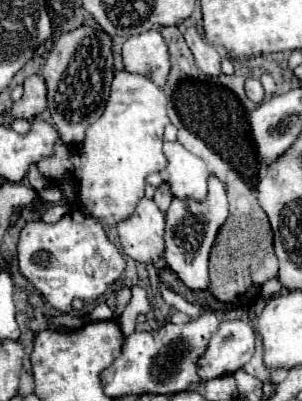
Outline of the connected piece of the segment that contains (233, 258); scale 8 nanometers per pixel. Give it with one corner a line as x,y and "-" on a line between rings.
227,177
227,195
229,195
229,217
227,223
217,233
215,245
209,257
209,291
223,303
235,299
251,285
263,285
265,281
277,275
277,259
273,253
273,233
269,219
257,203
255,193
245,183
229,183

